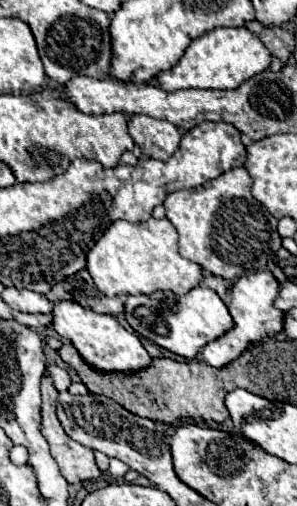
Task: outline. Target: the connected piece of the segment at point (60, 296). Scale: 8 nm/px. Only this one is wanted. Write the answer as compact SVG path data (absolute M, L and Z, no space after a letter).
M80 271L60 283L56 283L48 295L46 295L52 303L56 301L64 301L64 299L74 299L76 303L84 305L84 307L92 307L94 311L100 313L110 313L110 315L120 315L124 313L124 303L120 297L104 297L92 277L88 275L88 271Z

